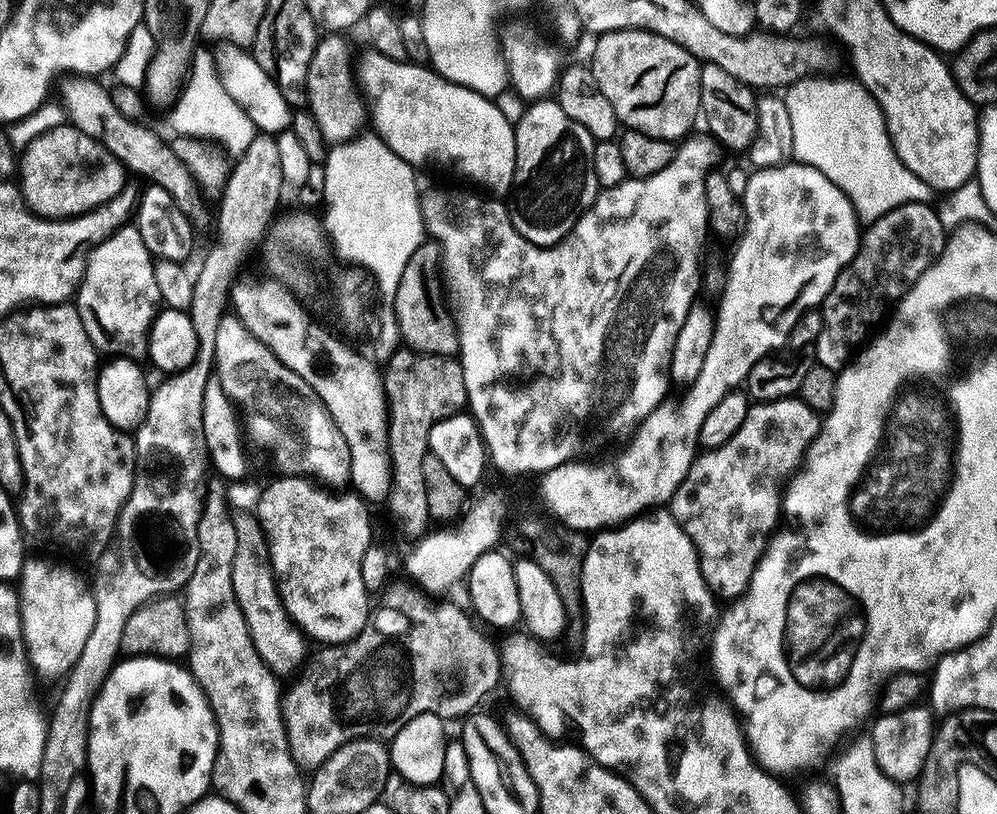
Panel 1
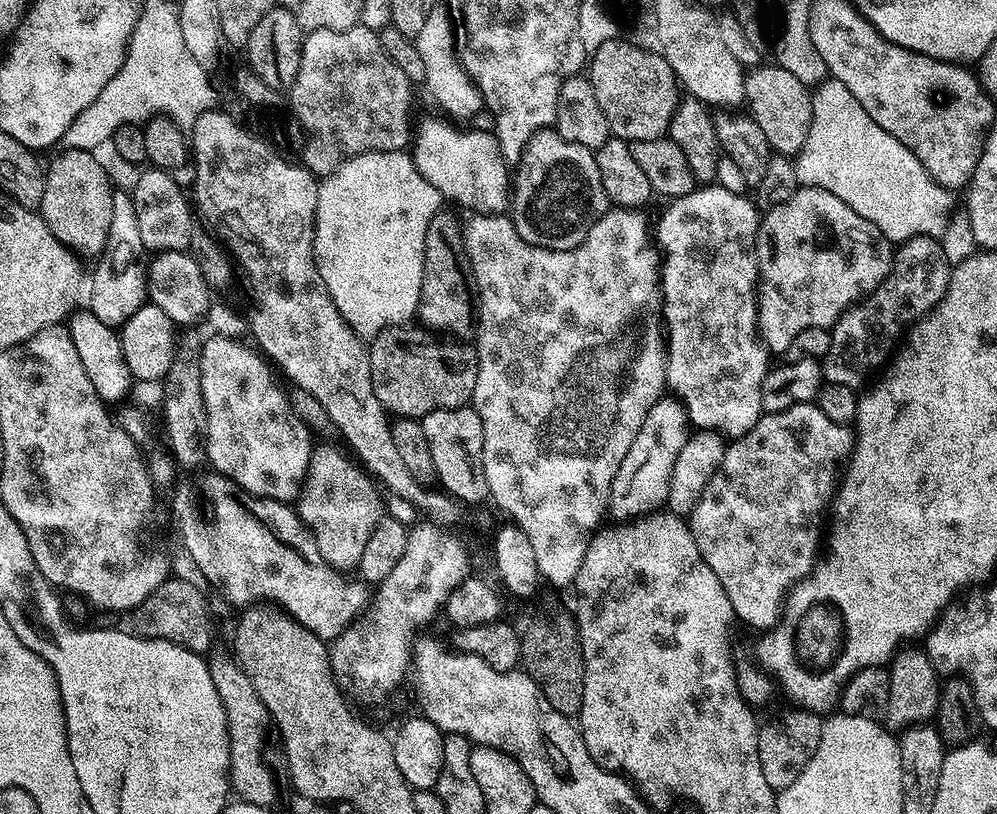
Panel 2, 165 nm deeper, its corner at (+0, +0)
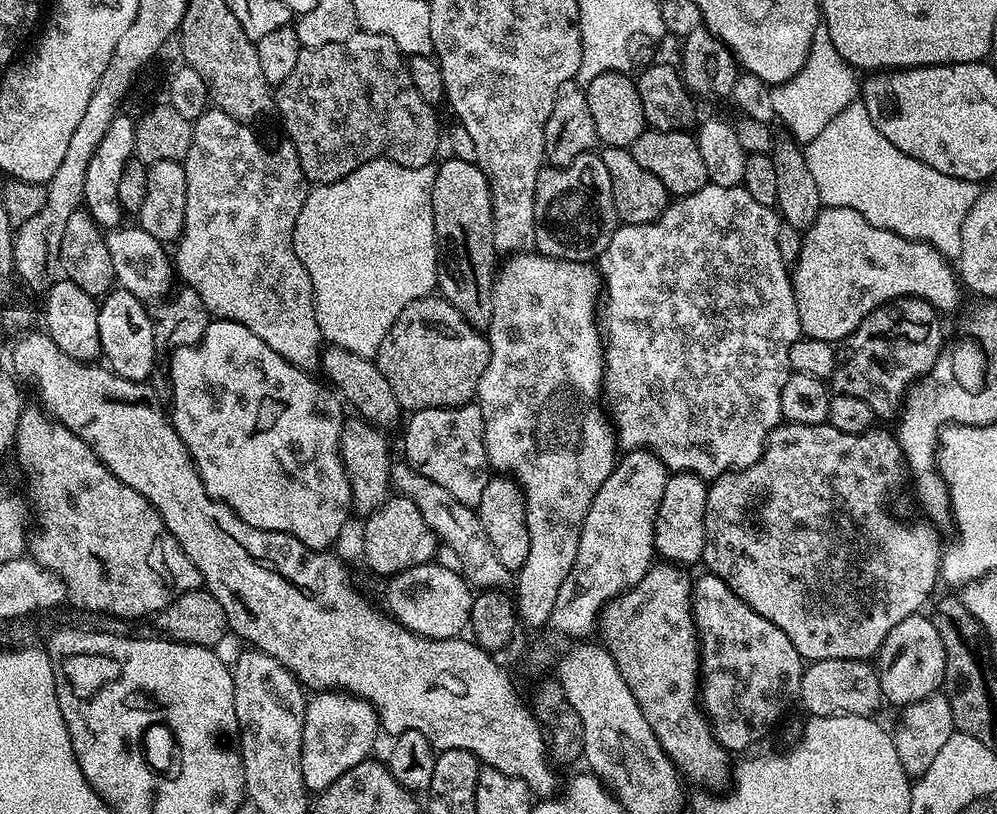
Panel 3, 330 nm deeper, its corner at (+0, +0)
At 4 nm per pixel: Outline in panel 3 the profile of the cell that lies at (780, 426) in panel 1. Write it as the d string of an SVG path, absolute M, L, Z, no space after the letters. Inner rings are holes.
M781 422L777 424L776 429L768 435L764 441L764 453L758 458L758 462L754 462L749 468L742 468L734 472L728 472L724 476L718 476L715 480L708 484L708 497L706 498L706 514L704 515L704 555L702 564L705 564L707 571L713 576L722 578L722 582L726 582L726 586L730 586L730 590L734 590L734 594L738 598L742 598L742 602L750 605L758 614L762 614L762 618L766 618L774 626L778 626L778 630L782 630L786 634L786 638L790 638L790 642L794 642L794 646L798 650L801 658L808 662L818 660L862 660L867 661L869 658L875 657L883 646L884 640L890 634L890 630L894 630L894 626L898 626L898 622L902 622L908 616L917 615L921 611L920 608L928 600L928 595L936 588L936 580L941 579L940 566L942 563L942 547L940 548L940 536L928 524L903 524L900 520L895 520L890 513L884 509L884 503L888 500L888 495L895 490L900 484L900 479L906 476L906 465L904 463L904 452L900 449L900 443L896 441L895 435L891 431L883 432L879 426L873 427L871 430L862 434L842 434L842 430L834 430L834 426L827 424L794 424L791 422Z

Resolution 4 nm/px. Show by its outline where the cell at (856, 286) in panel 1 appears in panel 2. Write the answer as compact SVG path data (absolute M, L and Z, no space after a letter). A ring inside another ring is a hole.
M915 236L912 240L903 241L895 249L892 257L892 273L873 292L868 293L859 302L853 304L848 311L840 315L832 325L830 348L822 358L823 379L829 384L850 386L857 390L863 389L877 375L875 372L880 367L883 369L889 363L890 357L897 351L902 337L911 329L912 325L923 320L933 308L938 306L938 302L948 289L952 270L953 265L946 262L944 252L940 249L937 239L929 236Z

